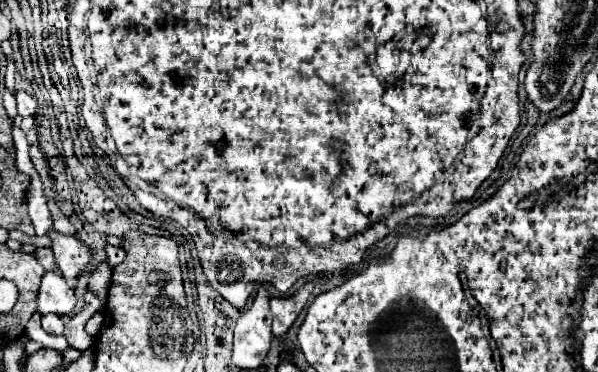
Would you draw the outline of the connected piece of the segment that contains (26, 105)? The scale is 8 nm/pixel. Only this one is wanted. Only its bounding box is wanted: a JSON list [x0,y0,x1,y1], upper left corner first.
[18,91,38,117]

